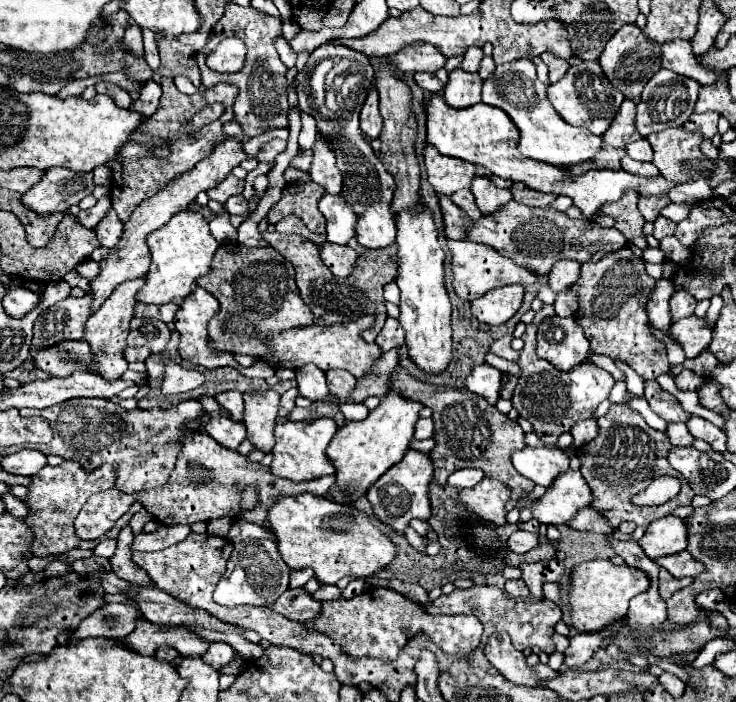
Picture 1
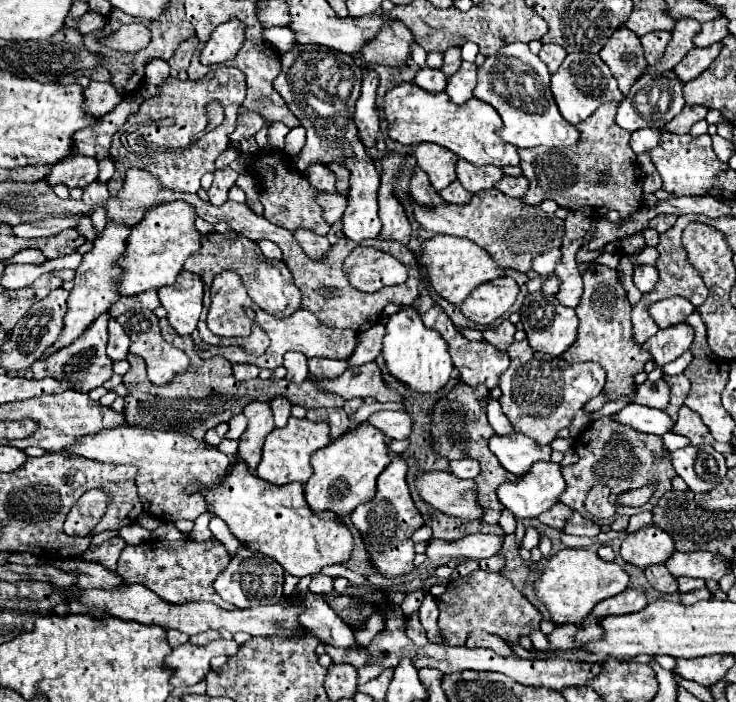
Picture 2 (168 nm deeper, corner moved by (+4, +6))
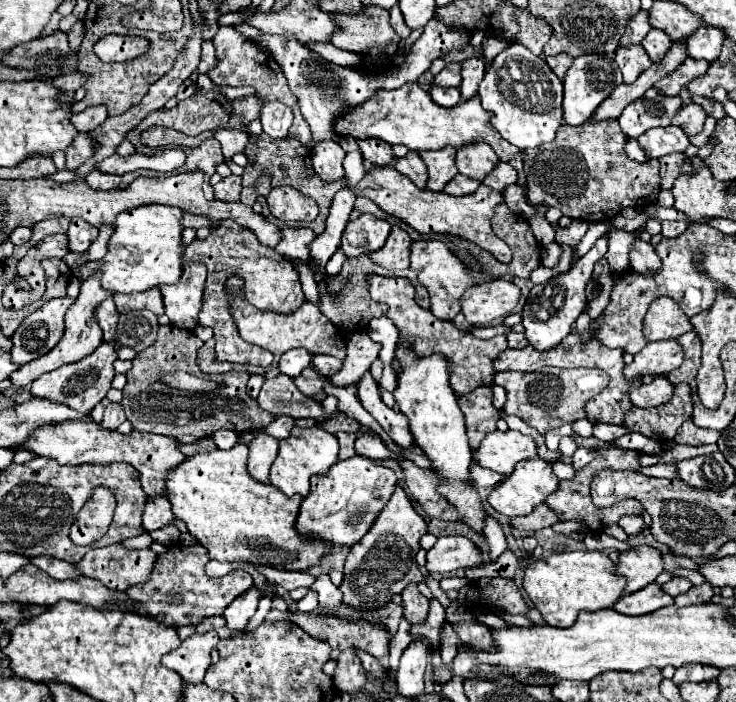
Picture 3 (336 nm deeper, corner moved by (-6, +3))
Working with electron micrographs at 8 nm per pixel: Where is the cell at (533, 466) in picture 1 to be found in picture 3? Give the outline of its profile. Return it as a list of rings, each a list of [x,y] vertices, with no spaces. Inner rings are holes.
[[[490,432],[480,442],[478,450],[472,454],[476,464],[490,468],[502,476],[510,476],[516,468],[516,462],[538,458],[538,448],[534,438],[524,436],[520,432]]]

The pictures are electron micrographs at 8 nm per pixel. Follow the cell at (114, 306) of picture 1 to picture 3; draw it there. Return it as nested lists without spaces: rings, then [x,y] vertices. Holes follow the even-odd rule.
[[[102,342],[90,356],[74,362],[74,364],[64,364],[58,370],[46,372],[44,376],[40,376],[38,380],[32,382],[32,396],[38,398],[48,398],[60,404],[68,404],[70,408],[78,410],[78,412],[86,412],[90,414],[90,410],[106,396],[106,392],[112,388],[112,378],[114,378],[114,360],[116,360],[116,352],[108,342]]]

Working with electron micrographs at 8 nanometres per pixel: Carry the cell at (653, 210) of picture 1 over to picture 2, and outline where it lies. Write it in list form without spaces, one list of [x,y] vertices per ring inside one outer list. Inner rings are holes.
[[[654,171],[650,175],[646,175],[646,181],[644,181],[644,193],[656,193],[658,189],[662,187],[662,181],[660,181],[660,175]]]

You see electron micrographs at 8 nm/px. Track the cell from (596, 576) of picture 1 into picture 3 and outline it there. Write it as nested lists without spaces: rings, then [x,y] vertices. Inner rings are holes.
[[[576,550],[576,552],[562,552],[554,554],[546,560],[538,560],[530,564],[524,576],[524,588],[534,602],[534,606],[540,610],[548,626],[558,628],[570,628],[578,612],[596,612],[602,608],[610,608],[624,592],[626,578],[616,574],[616,564],[604,554],[604,552],[588,552],[588,550]]]

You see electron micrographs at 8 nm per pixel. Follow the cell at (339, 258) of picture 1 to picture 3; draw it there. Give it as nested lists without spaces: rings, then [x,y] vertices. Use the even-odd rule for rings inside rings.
[[[282,228],[282,242],[278,244],[276,252],[286,258],[298,258],[302,262],[310,260],[310,242],[316,234],[310,228]]]

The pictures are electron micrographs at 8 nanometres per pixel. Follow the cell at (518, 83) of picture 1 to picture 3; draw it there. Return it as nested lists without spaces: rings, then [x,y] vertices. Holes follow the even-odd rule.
[[[510,44],[494,58],[480,84],[478,96],[482,106],[494,114],[492,126],[504,140],[520,150],[552,142],[558,128],[564,124],[562,80],[550,70],[544,58],[532,54],[522,44]]]

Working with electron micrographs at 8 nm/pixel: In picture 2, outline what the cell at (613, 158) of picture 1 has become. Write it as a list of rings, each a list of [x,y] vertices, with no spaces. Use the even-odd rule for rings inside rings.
[[[606,101],[606,105],[600,105],[600,109],[596,109],[588,121],[576,125],[580,131],[578,145],[568,149],[548,149],[542,145],[536,149],[520,149],[520,167],[528,179],[528,193],[522,197],[522,201],[528,205],[540,205],[552,197],[552,201],[556,201],[560,207],[582,211],[588,219],[600,219],[612,209],[616,209],[622,219],[638,211],[644,199],[644,171],[640,169],[636,153],[628,143],[630,133],[620,129],[614,121],[616,109],[616,101]],[[602,175],[608,175],[604,185]]]

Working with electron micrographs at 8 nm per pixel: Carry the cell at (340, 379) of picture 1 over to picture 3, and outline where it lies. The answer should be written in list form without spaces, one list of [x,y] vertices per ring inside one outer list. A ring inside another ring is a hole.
[[[316,354],[312,362],[314,362],[314,370],[320,372],[320,374],[326,374],[326,376],[332,376],[332,374],[338,372],[338,368],[342,368],[342,360],[338,360],[334,356]]]

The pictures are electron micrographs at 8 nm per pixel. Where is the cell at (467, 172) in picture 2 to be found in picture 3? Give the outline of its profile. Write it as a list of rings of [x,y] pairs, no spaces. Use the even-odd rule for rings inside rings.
[[[470,144],[470,148],[462,148],[456,154],[456,168],[460,174],[474,178],[474,180],[484,180],[496,166],[498,166],[498,156],[488,144]]]

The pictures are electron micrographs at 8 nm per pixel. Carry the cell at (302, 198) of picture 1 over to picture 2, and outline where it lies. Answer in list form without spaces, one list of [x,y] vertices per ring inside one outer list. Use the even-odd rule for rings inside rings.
[[[318,193],[316,199],[318,199],[320,207],[324,209],[324,219],[330,225],[336,223],[336,221],[340,221],[340,217],[342,217],[346,205],[348,205],[348,197],[346,195],[340,195],[340,193],[334,193],[334,195],[330,195],[330,193]]]

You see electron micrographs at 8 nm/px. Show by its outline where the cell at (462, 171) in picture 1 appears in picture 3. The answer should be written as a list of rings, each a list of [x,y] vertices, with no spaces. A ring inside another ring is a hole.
[[[440,148],[440,150],[426,150],[420,152],[424,164],[428,166],[428,188],[430,190],[444,190],[444,186],[458,174],[454,164],[456,148]]]

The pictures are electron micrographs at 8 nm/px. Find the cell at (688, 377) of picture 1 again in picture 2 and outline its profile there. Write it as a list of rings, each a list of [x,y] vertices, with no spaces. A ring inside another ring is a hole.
[[[676,375],[676,377],[666,377],[672,393],[670,393],[670,403],[668,407],[664,409],[664,413],[670,415],[670,419],[676,423],[676,417],[678,417],[678,409],[684,405],[684,399],[690,391],[690,381],[684,377],[684,375]]]

